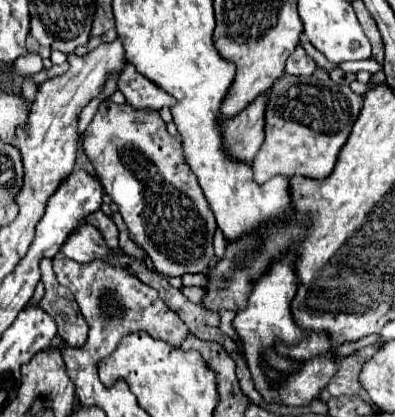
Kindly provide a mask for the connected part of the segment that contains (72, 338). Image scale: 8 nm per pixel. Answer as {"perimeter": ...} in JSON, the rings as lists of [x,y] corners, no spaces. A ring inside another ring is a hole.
{"perimeter":[[[44,260],[40,264],[42,270],[42,282],[44,282],[44,298],[42,298],[42,308],[56,320],[58,326],[58,336],[74,348],[84,346],[88,338],[88,324],[78,310],[78,304],[68,288],[58,284],[52,272],[52,262]]]}

